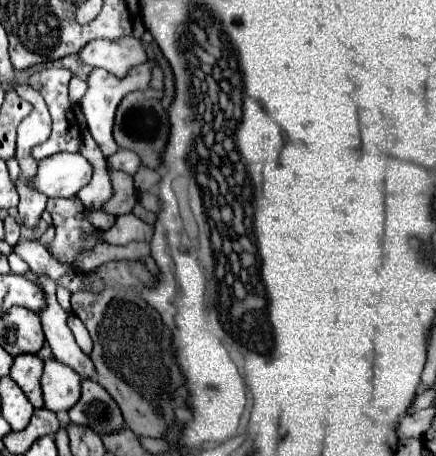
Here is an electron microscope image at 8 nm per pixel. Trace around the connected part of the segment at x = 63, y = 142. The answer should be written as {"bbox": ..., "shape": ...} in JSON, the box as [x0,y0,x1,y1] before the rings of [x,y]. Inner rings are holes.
{"bbox":[29,69,81,159],"shape":[[[41,69],[39,73],[35,73],[31,79],[29,79],[29,85],[39,91],[49,107],[49,113],[51,113],[51,119],[53,119],[53,131],[51,131],[51,137],[33,149],[33,157],[35,159],[45,159],[45,157],[51,157],[55,153],[77,153],[79,151],[79,143],[81,143],[81,131],[79,131],[79,123],[75,119],[75,113],[73,113],[73,107],[71,107],[71,101],[69,101],[69,93],[67,93],[67,87],[69,87],[69,81],[73,77],[73,71],[69,69]]]}

